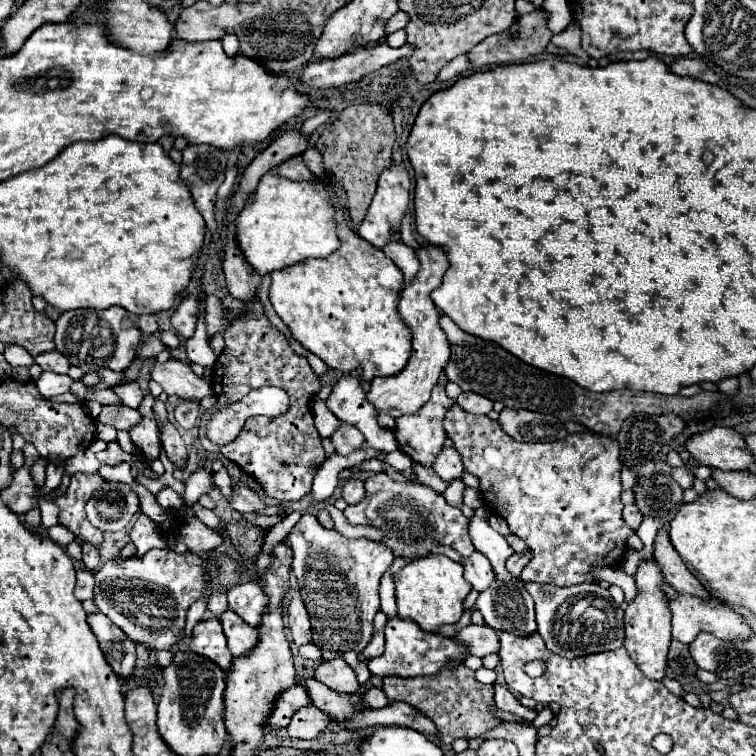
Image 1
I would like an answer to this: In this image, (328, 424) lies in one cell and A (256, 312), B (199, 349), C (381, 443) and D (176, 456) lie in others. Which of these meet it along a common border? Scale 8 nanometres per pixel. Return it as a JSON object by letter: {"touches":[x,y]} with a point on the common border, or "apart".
{"A":{"touches":[313,418]},"B":"apart","C":{"touches":[332,412]},"D":"apart"}

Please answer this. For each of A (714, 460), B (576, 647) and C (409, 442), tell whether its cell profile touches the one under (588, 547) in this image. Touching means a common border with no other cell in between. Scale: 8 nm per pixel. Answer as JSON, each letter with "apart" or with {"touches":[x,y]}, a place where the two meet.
{"A":"apart","B":{"touches":[558,585]},"C":{"touches":[442,420]}}

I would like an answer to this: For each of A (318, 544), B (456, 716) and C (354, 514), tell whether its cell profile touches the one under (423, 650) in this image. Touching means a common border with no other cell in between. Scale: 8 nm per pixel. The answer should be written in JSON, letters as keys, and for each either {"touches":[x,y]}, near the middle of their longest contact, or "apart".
{"A":{"touches":[368,668]},"B":{"touches":[423,675]},"C":"apart"}

